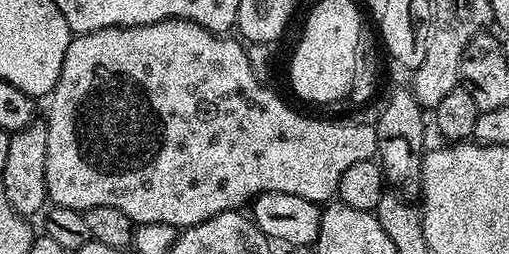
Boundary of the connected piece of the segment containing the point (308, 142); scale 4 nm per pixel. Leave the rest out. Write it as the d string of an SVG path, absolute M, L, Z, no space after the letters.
M166 19L153 25L136 27L106 27L93 33L74 36L65 53L65 65L61 65L61 77L46 100L49 154L45 159L45 185L48 200L56 207L68 207L82 212L97 205L113 205L113 209L121 209L121 213L128 215L136 225L157 222L180 229L209 221L209 217L217 217L217 213L246 208L261 193L293 193L293 197L305 197L305 201L320 205L334 200L339 193L341 173L345 173L349 165L357 165L357 161L376 158L377 133L374 126L355 125L352 121L334 123L331 119L310 119L294 111L253 73L246 46L238 38L227 38L231 37L205 29L188 19Z

